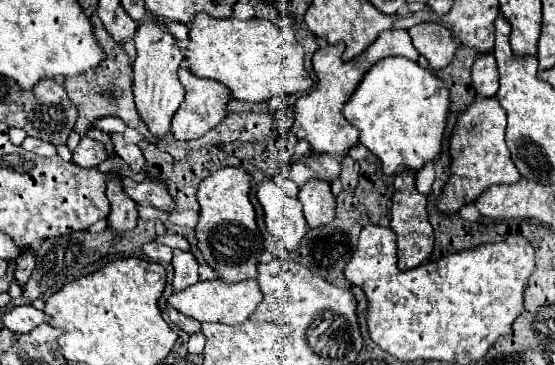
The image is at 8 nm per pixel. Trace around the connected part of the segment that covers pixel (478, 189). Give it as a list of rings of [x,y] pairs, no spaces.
[[[496,98],[474,100],[474,104],[462,112],[450,140],[452,154],[452,176],[446,182],[442,196],[438,198],[438,210],[444,214],[456,214],[462,206],[476,202],[476,198],[494,184],[516,184],[520,174],[512,162],[508,146],[504,142],[506,110]]]

